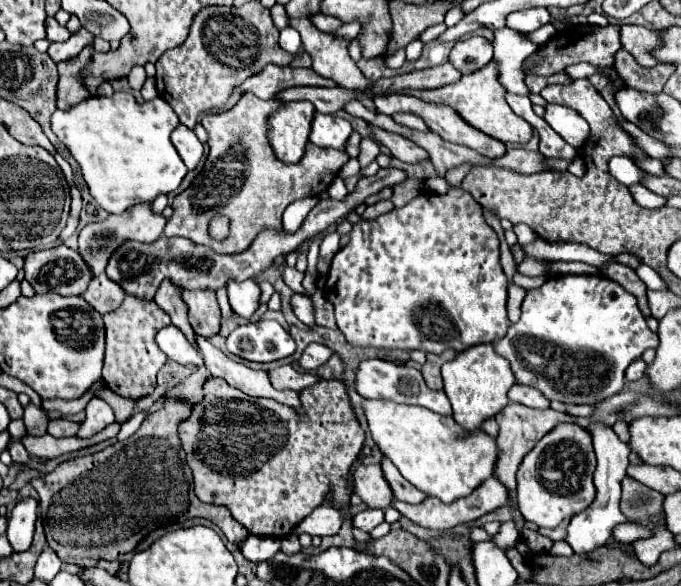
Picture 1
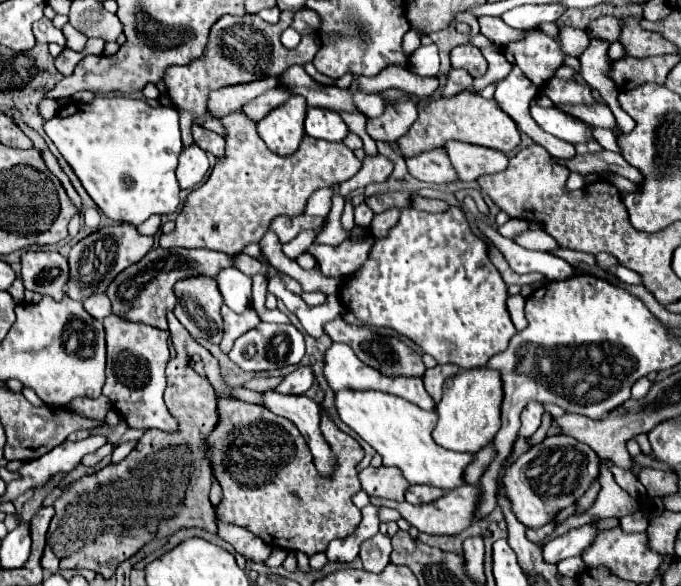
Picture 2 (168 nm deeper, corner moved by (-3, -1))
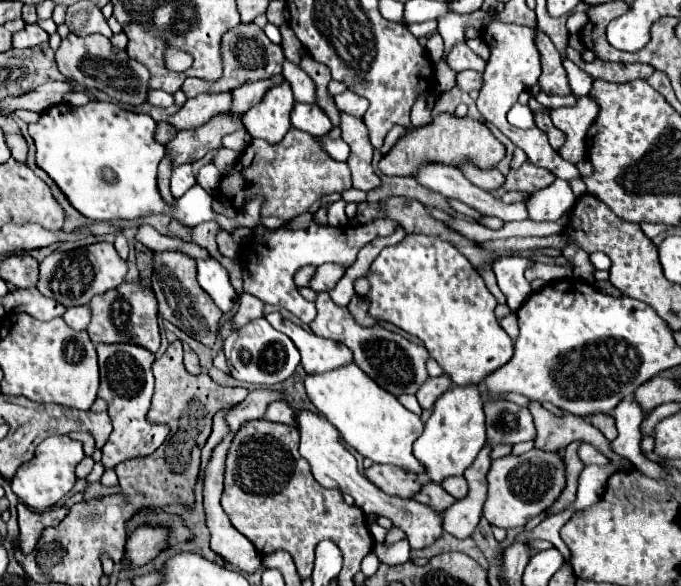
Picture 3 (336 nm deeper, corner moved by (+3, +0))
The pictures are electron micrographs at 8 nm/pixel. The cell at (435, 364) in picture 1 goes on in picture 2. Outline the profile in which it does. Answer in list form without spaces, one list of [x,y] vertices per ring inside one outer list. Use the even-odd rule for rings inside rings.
[[[444,364],[444,366],[436,366],[436,368],[430,368],[426,374],[424,374],[424,388],[426,392],[432,396],[434,402],[440,402],[442,398],[442,386],[444,386],[444,380],[458,374],[460,368],[454,366],[454,364]]]

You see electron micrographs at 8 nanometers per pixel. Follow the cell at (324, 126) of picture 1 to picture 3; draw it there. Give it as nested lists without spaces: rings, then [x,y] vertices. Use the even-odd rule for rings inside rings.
[[[296,103],[290,117],[292,117],[292,125],[296,129],[306,131],[306,133],[310,133],[314,137],[324,137],[334,127],[332,121],[328,119],[328,115],[320,107],[316,107],[316,105]]]

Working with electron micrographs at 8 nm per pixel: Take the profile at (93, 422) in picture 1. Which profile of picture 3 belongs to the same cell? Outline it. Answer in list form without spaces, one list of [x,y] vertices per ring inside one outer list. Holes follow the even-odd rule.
[[[64,435],[64,437],[45,439],[42,445],[38,445],[36,448],[34,456],[31,461],[18,468],[10,485],[22,503],[42,511],[42,509],[58,503],[72,489],[72,485],[76,481],[74,467],[82,461],[84,449],[82,449],[80,441],[72,441],[70,437]]]

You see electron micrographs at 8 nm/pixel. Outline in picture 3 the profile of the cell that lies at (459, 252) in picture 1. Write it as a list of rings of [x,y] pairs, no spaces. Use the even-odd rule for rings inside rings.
[[[406,233],[400,243],[380,251],[366,279],[370,283],[368,315],[418,337],[456,385],[480,383],[510,359],[514,341],[494,315],[498,305],[494,295],[484,287],[478,269],[438,235]]]

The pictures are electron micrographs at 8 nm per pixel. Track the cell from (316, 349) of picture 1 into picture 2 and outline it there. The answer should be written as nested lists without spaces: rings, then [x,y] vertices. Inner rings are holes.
[[[302,366],[302,368],[294,370],[292,374],[288,374],[274,390],[280,392],[280,394],[300,396],[300,394],[306,394],[306,390],[312,386],[312,382],[314,382],[314,376],[312,376],[310,368]]]

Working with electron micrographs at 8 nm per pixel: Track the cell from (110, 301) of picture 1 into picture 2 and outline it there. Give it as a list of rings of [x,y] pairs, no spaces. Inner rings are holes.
[[[94,294],[90,298],[86,298],[82,302],[82,306],[86,308],[86,312],[90,312],[90,316],[94,316],[96,320],[104,320],[106,316],[110,316],[110,300],[106,294]]]

